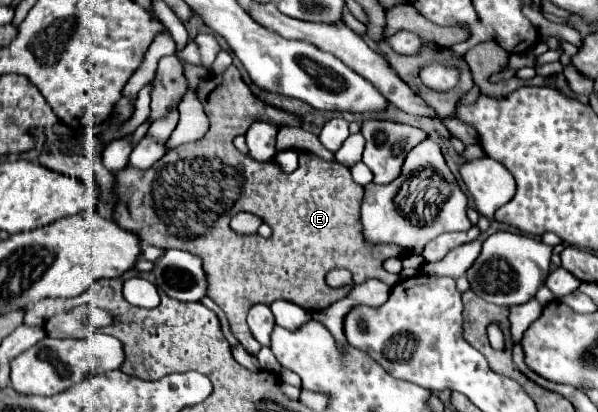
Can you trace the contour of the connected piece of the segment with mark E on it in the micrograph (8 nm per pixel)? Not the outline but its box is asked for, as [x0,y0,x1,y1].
[114,65,404,355]

